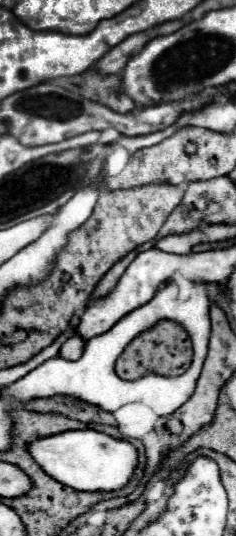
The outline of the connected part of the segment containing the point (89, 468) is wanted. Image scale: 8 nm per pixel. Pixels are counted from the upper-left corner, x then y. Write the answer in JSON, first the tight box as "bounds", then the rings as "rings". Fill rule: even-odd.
{"bounds":[27,430,137,490],"rings":[[[69,430],[27,444],[33,460],[55,480],[75,490],[119,490],[123,488],[137,466],[137,450],[127,440],[115,440],[95,430]]]}

